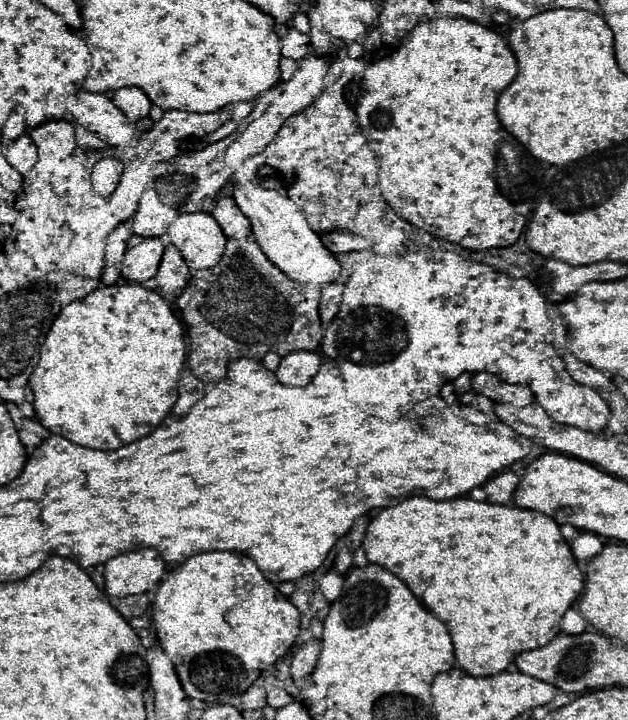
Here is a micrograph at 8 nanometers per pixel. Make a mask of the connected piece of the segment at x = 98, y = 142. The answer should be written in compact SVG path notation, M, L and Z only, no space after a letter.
M81 124L75 126L75 140L83 150L91 150L91 148L103 148L103 140L99 136L95 136L93 132L85 130Z

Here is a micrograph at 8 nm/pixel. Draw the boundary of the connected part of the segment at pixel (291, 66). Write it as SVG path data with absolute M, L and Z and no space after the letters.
M281 56L281 58L279 58L279 66L281 66L281 76L279 76L279 82L289 80L289 78L293 76L293 72L297 70L297 62L293 62L293 60L285 58L285 56Z

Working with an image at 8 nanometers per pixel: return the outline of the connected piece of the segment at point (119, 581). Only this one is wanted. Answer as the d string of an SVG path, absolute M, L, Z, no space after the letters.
M153 548L125 552L105 564L105 586L117 598L148 592L164 575L163 558Z

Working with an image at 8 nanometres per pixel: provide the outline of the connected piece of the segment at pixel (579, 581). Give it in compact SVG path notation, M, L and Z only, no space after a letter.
M409 496L403 502L399 502L397 506L383 508L381 514L370 521L362 545L366 554L369 552L369 558L367 559L370 563L379 564L379 566L387 568L389 572L393 572L395 576L399 576L413 590L413 594L417 598L421 598L423 604L427 608L431 608L431 612L449 628L449 632L453 636L453 644L455 644L455 658L461 664L461 668L471 672L473 676L487 676L491 672L503 672L507 668L507 664L519 652L539 648L539 646L547 646L553 640L553 636L559 632L563 614L576 601L584 587L583 575L577 566L577 562L575 562L573 550L561 538L559 524L555 520L551 520L549 516L539 514L535 510L515 508L511 504L495 506L491 502L477 502L469 496L447 498L447 500L433 500L433 498L427 498L427 496Z

